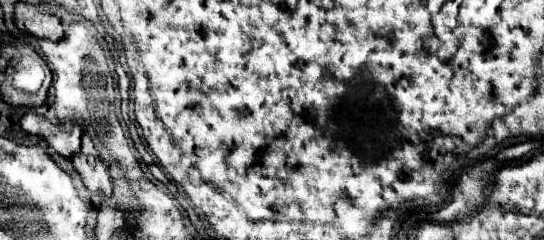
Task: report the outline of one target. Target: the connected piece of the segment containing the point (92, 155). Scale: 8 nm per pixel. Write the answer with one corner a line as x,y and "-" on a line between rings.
88,133
82,135
82,149
78,155
72,157
72,165
78,171
78,175
82,177
86,189
90,189
94,193
106,193
112,189
108,169
100,161
96,147
94,147
94,141

